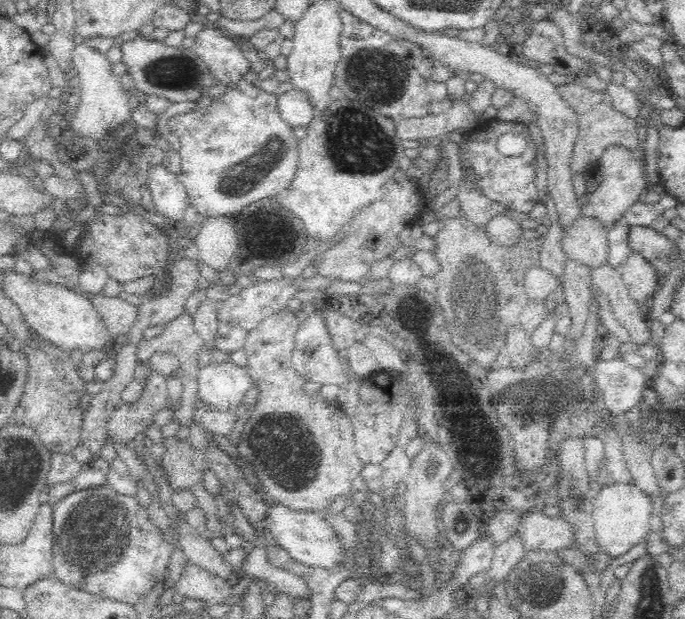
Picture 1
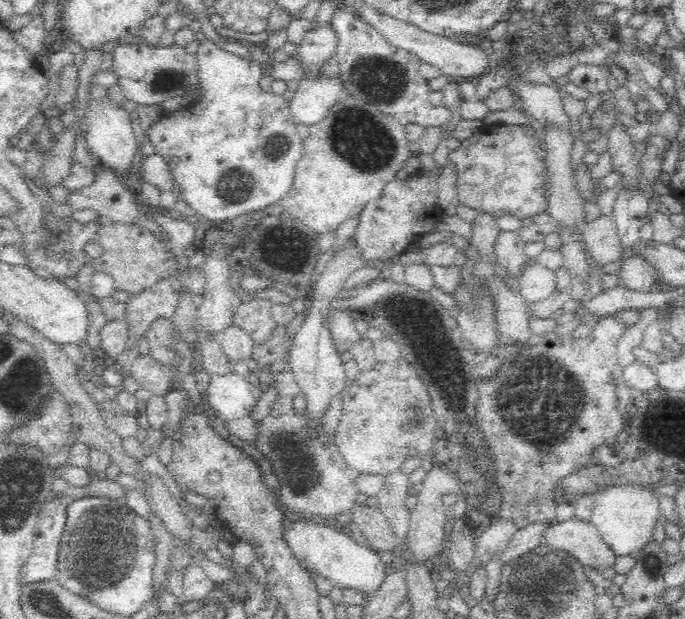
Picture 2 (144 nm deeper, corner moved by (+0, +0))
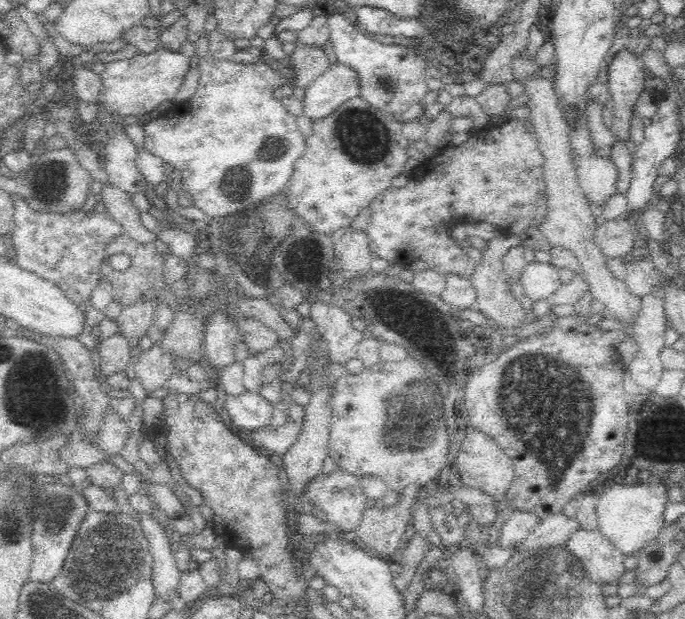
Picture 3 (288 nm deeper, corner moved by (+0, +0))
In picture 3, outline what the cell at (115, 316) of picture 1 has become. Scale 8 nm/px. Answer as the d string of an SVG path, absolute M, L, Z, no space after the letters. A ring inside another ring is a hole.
M118 332L102 342L98 342L96 352L100 352L100 368L102 380L112 376L114 372L130 372L130 342Z

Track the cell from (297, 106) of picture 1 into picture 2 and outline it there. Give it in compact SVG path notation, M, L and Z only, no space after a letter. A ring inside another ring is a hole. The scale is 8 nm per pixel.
M318 78L318 80L300 80L292 100L288 102L288 110L298 126L314 126L318 124L326 112L344 98L346 92L340 86L338 78Z

